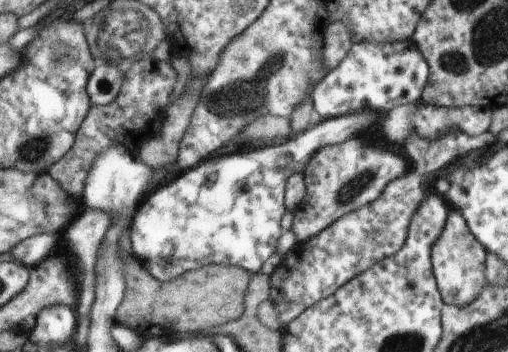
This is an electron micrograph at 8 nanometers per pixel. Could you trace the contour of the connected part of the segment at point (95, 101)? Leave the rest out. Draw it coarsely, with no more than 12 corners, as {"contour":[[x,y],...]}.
{"contour":[[98,62],[87,90],[94,106],[111,104],[122,91],[125,72],[120,69]]}

